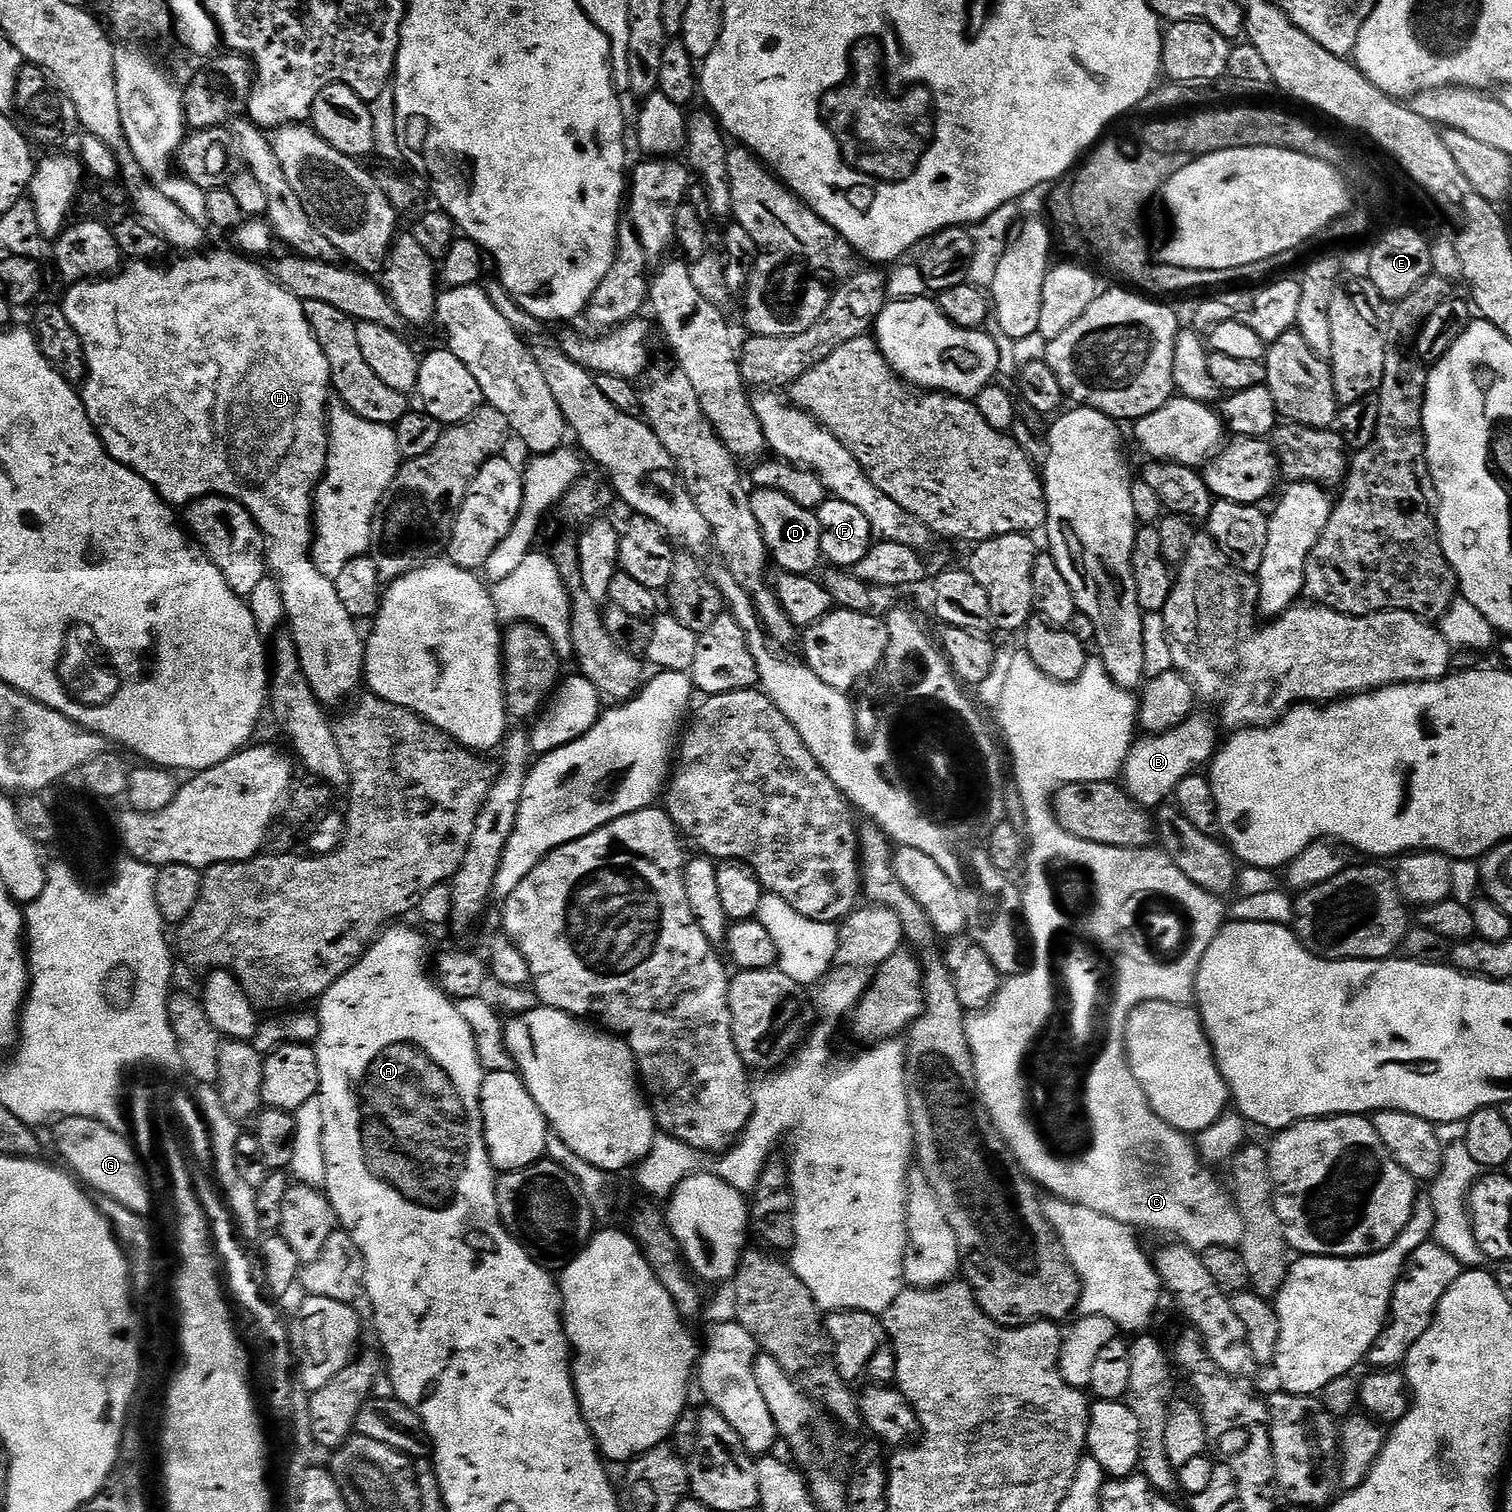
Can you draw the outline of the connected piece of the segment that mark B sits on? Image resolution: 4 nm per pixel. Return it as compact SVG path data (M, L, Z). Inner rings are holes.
M1194 712L1170 731L1146 734L1133 741L1124 763L1122 784L1129 796L1145 808L1163 805L1175 793L1182 778L1191 775L1197 765L1207 765L1218 747L1220 737L1215 717Z

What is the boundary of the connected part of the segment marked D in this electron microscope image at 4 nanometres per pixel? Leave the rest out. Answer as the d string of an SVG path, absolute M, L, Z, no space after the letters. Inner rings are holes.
M756 488L752 492L752 509L754 518L758 518L760 523L764 541L768 543L771 555L774 557L775 567L777 564L778 567L784 568L780 570L794 576L815 573L815 568L822 564L822 530L815 511L811 508L804 508L787 493L770 488Z

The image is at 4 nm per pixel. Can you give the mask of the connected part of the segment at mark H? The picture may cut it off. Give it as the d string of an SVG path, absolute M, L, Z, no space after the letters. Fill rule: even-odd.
M209 250L201 251L199 254L184 254L181 255L181 260L176 260L173 264L168 264L165 268L159 268L161 265L156 262L149 262L146 260L137 260L129 263L127 266L121 267L111 278L93 278L90 280L82 280L71 285L72 288L65 294L64 300L62 299L62 307L66 314L68 321L72 323L72 328L75 329L80 335L81 341L86 345L86 360L90 367L86 372L86 379L82 384L82 399L84 408L88 412L88 416L93 422L98 422L98 431L101 440L104 441L105 448L111 456L118 461L119 464L126 465L127 468L132 468L142 478L146 478L146 482L150 482L152 487L159 492L163 500L167 500L173 506L187 506L192 501L202 498L203 496L228 496L232 500L238 501L242 506L246 506L246 510L250 515L256 519L256 525L260 527L260 531L264 533L267 543L270 547L268 552L267 567L272 567L271 575L275 577L280 585L280 593L284 599L284 615L290 621L292 620L292 628L290 628L290 635L296 640L296 644L300 648L300 661L302 662L303 669L306 670L306 678L310 682L310 686L314 690L314 694L320 699L321 704L331 706L336 704L339 700L344 700L356 687L361 687L364 679L364 645L366 643L365 637L360 636L357 621L348 613L346 606L342 606L342 598L338 598L338 590L336 589L335 579L331 575L327 576L322 569L319 568L317 561L313 556L314 545L314 501L317 496L317 488L321 481L324 479L325 472L328 469L329 460L329 445L330 445L330 403L328 399L334 396L334 373L332 370L332 362L328 359L328 353L324 350L324 345L320 342L320 337L316 335L316 329L308 321L308 313L306 311L305 301L301 300L295 295L291 288L287 288L284 284L280 284L276 280L275 275L271 271L268 272L260 264L255 264L255 259L249 258L247 255L241 254L239 251L231 250L232 252L208 252Z

